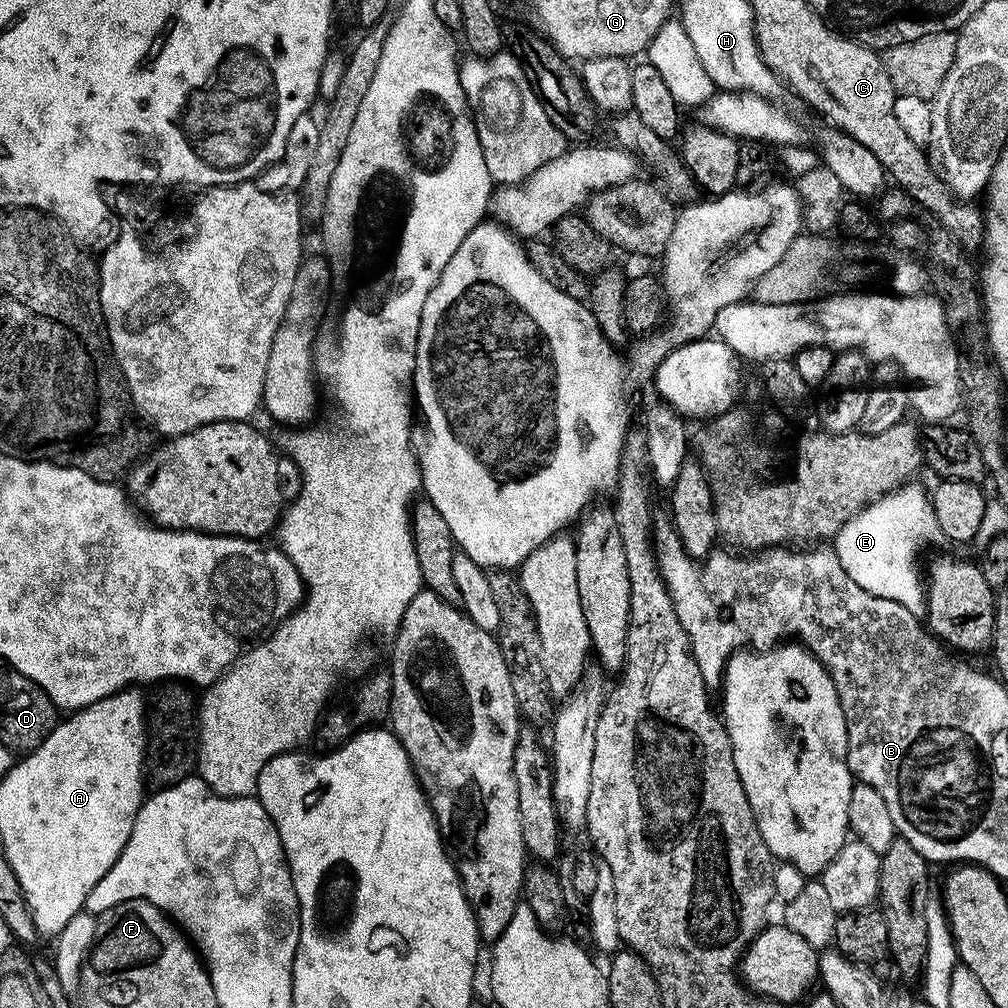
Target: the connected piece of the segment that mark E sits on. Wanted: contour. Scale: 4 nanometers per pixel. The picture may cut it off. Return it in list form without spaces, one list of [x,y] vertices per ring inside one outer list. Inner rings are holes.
[[[909,482],[901,488],[897,488],[890,495],[884,495],[882,499],[870,503],[862,511],[848,520],[840,528],[838,535],[832,542],[833,551],[842,563],[842,568],[855,583],[875,597],[894,600],[901,606],[905,606],[910,612],[919,615],[925,607],[926,596],[924,584],[916,568],[916,556],[920,550],[930,544],[942,544],[944,532],[938,526],[937,516],[933,512],[931,499],[927,489],[925,490],[917,482]]]

